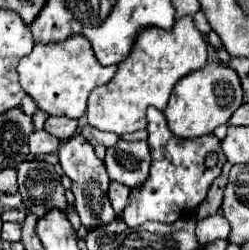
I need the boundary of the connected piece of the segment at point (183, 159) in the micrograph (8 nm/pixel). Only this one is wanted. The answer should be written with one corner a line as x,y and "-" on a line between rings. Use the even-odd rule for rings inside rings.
147,109
147,133
149,133
149,147
151,147
151,173
149,177
131,191
131,201
123,211
123,221
129,227
139,227
145,221
159,221
159,223
175,223
177,219
191,215
193,209
205,199
209,185
221,173
225,163
225,155
221,153
219,139
211,133
197,139
183,139
169,131
165,117
159,109
-
209,153
217,153
219,161
213,169
205,167
205,157

